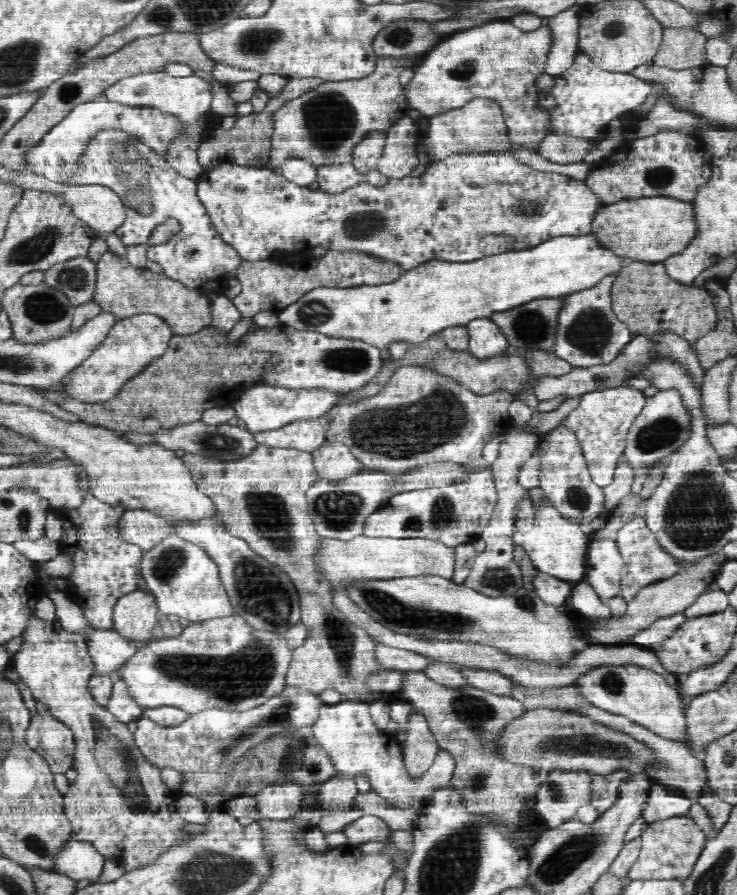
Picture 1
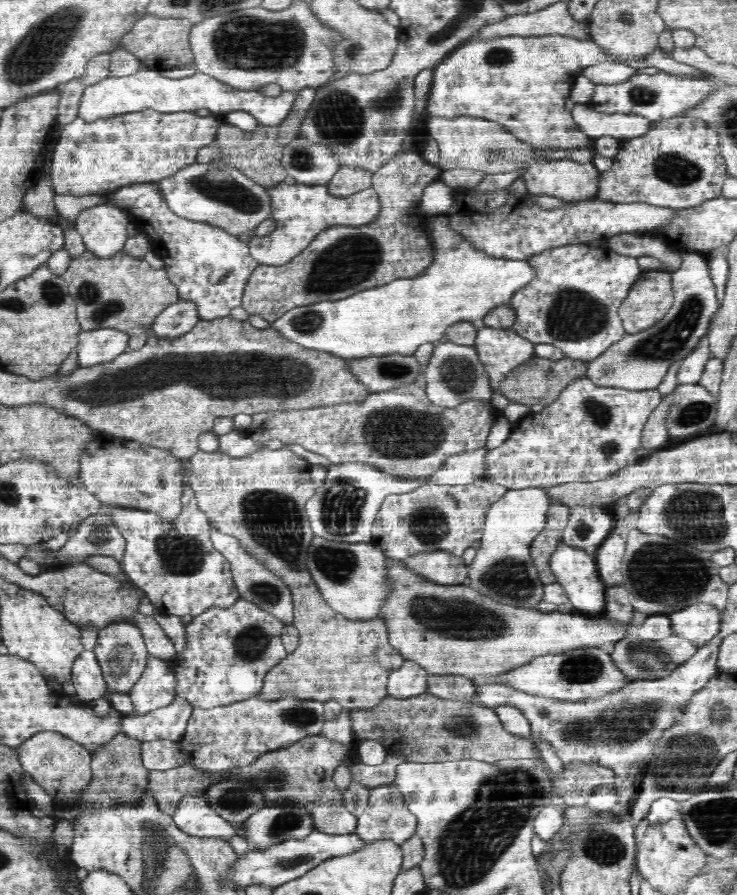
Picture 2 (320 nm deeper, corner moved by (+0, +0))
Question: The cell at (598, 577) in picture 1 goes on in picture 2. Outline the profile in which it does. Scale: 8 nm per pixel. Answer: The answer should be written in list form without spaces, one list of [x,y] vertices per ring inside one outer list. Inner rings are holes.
[[[610,534],[602,544],[599,545],[596,554],[596,566],[600,580],[607,586],[613,587],[624,582],[624,576],[621,573],[622,558],[624,558],[624,549],[626,540],[618,534]]]

